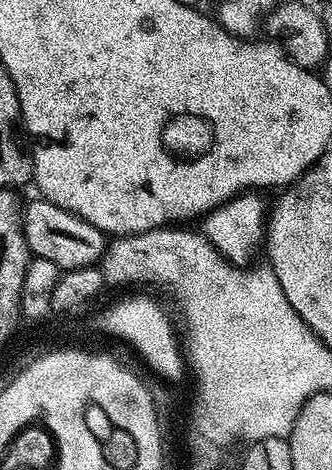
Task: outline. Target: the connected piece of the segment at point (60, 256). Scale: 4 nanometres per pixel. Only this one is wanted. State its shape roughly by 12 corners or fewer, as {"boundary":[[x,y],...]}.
{"boundary":[[51,200],[27,203],[31,257],[60,270],[97,265],[104,233]]}

